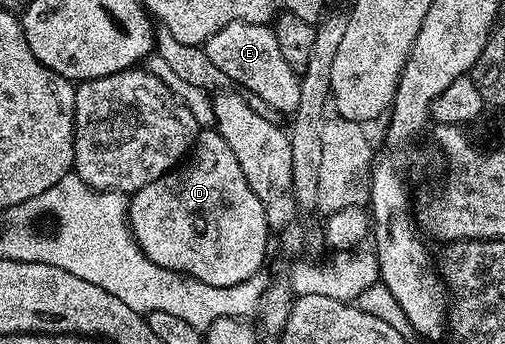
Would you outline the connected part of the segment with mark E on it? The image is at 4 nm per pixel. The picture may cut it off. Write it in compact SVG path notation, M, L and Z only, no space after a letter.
M232 22L217 30L215 36L208 38L203 47L209 55L218 56L217 66L229 80L246 86L253 94L258 94L269 106L277 110L292 112L299 104L299 74L291 68L283 52L276 29L268 25L256 26L246 22Z

